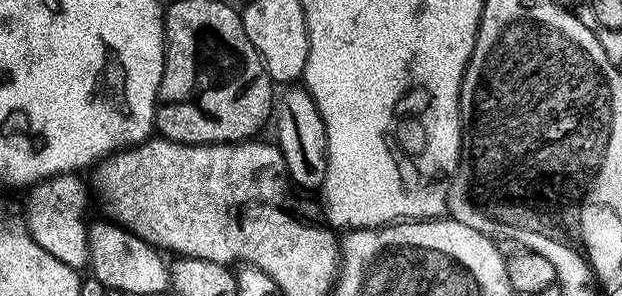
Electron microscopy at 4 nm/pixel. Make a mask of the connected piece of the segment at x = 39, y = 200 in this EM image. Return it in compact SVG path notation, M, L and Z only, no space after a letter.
M57 173L47 181L37 181L31 186L26 201L26 213L30 218L32 233L48 251L64 263L79 270L88 265L90 228L88 229L88 189L83 176L74 173Z

